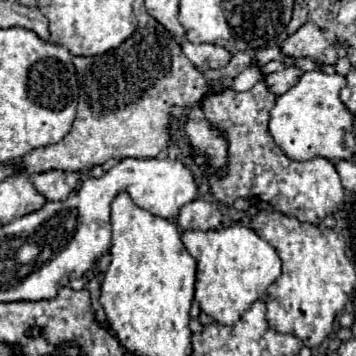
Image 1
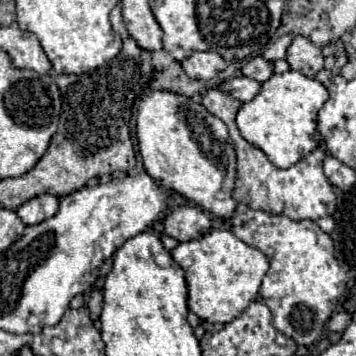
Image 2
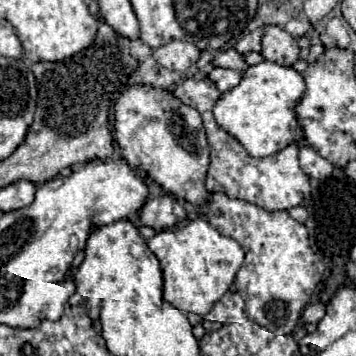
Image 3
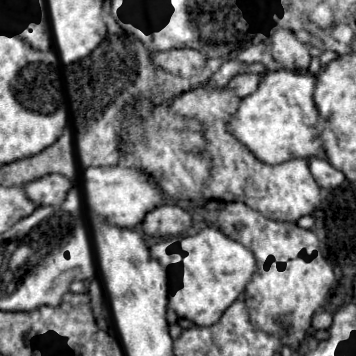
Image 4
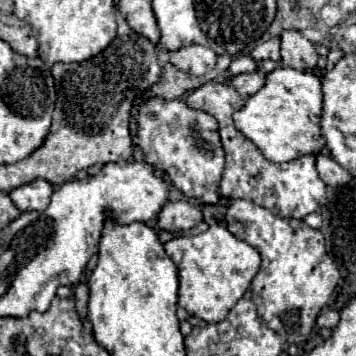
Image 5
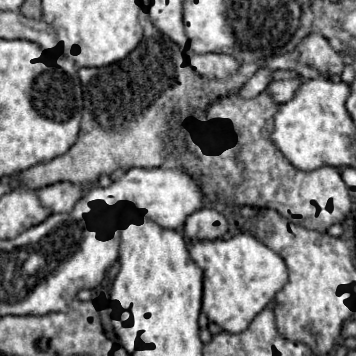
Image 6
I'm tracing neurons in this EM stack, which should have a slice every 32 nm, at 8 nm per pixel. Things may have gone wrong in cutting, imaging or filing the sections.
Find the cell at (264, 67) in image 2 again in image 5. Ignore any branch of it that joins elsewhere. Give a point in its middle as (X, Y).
(243, 64)

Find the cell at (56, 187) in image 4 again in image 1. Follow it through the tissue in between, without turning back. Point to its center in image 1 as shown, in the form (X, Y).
(58, 185)

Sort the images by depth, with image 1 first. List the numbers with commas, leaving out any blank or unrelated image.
1, 6, 4, 5, 3, 2

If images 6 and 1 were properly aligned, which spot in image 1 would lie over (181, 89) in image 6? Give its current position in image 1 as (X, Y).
(176, 79)

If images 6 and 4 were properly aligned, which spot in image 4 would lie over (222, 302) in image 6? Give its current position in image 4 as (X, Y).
(191, 297)

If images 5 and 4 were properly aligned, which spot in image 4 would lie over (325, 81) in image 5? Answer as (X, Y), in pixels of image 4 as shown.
(318, 83)

